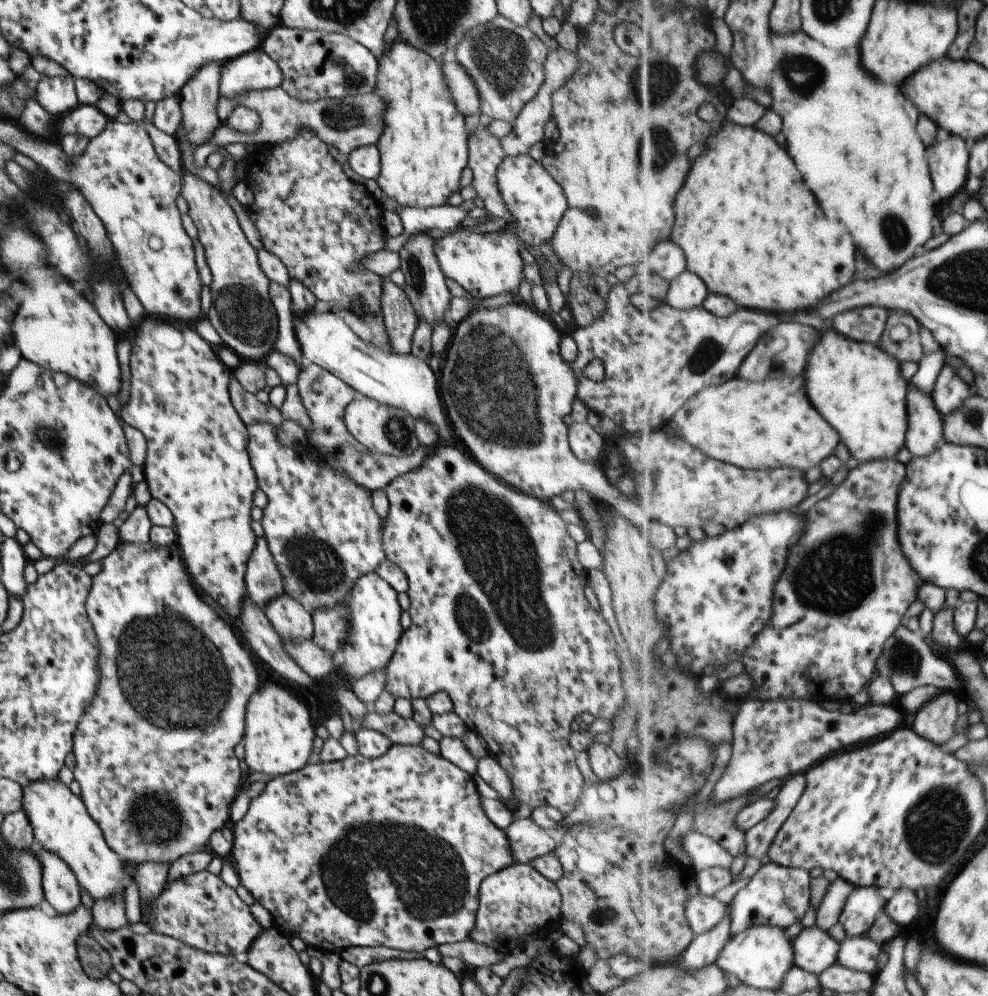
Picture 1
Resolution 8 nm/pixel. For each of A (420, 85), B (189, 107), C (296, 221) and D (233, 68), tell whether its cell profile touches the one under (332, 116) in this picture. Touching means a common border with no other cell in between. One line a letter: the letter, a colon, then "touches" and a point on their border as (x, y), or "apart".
A: touches (381, 116)
B: touches (216, 114)
C: touches (296, 134)
D: touches (248, 90)

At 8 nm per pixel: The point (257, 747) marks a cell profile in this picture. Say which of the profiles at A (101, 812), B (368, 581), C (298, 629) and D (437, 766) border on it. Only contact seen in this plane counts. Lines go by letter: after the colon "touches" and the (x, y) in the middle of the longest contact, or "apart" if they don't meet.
A: touches (244, 711)
B: apart
C: apart
D: touches (290, 771)

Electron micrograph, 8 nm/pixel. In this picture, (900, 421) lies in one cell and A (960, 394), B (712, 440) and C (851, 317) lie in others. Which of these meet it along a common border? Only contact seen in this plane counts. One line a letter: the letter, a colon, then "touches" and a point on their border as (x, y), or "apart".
A: apart
B: touches (819, 411)
C: touches (852, 338)

